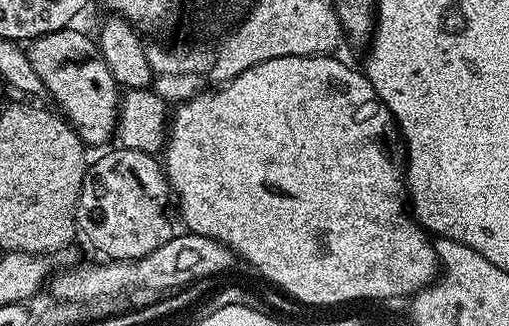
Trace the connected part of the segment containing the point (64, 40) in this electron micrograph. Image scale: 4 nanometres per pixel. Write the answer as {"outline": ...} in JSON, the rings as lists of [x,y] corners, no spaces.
{"outline":[[[74,26],[62,27],[60,31],[39,35],[30,40],[26,52],[37,77],[41,77],[44,90],[55,98],[54,106],[79,134],[79,140],[88,148],[102,148],[107,145],[102,143],[113,139],[117,131],[121,88],[113,73],[109,73],[98,42],[85,32],[75,30]]]}

